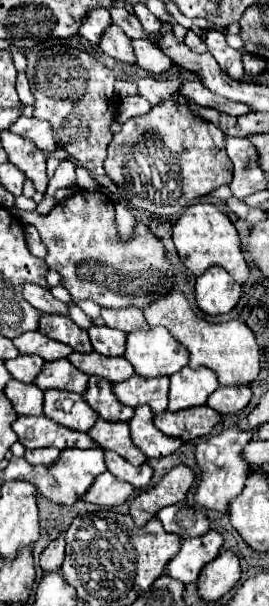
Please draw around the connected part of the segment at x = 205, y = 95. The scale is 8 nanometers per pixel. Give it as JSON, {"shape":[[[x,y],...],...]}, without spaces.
{"shape":[[[181,81],[181,93],[201,107],[211,107],[211,109],[225,111],[231,115],[245,115],[251,111],[251,107],[247,107],[247,105],[217,97],[215,93],[205,89],[205,85],[201,85],[201,81]]]}

